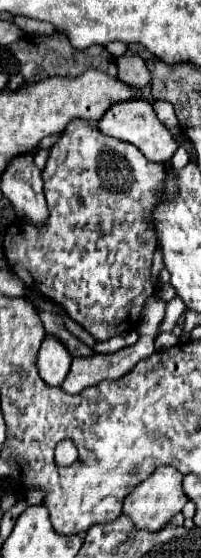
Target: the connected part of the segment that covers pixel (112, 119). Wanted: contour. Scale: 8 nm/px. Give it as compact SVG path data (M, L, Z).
M131 99L131 101L121 101L121 103L111 105L111 109L107 109L107 113L103 113L103 117L99 121L99 131L107 137L115 137L115 139L137 145L147 155L149 161L167 163L167 161L171 161L173 153L177 151L177 143L175 143L173 135L161 125L161 121L155 115L153 105L145 99Z

